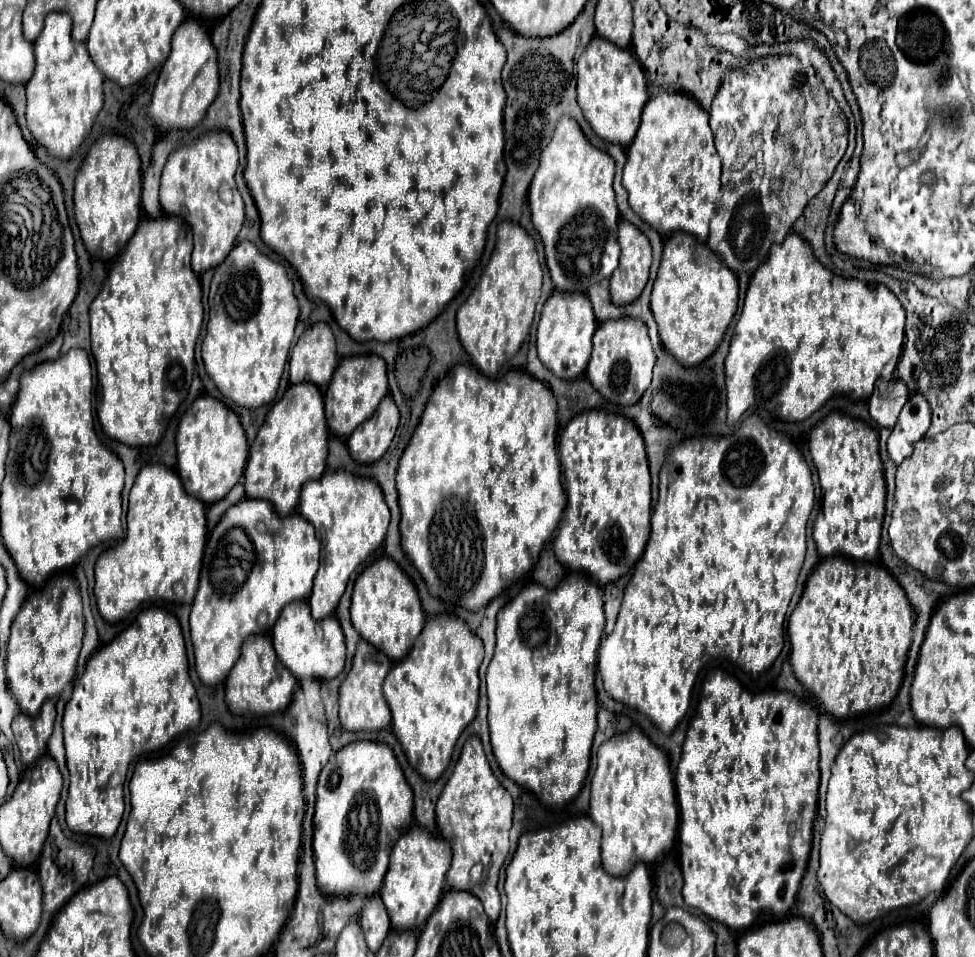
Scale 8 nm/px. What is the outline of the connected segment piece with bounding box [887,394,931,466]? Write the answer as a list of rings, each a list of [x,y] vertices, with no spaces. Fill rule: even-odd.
[[[913,394],[901,410],[901,416],[887,440],[887,452],[895,466],[899,466],[907,456],[911,456],[913,444],[925,436],[929,424],[931,410],[925,396]]]

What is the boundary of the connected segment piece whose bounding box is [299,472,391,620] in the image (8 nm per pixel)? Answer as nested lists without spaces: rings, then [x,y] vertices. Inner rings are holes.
[[[327,472],[321,480],[311,480],[309,484],[305,484],[305,488],[301,490],[299,512],[317,528],[323,542],[321,568],[315,576],[313,592],[309,596],[311,616],[315,620],[321,620],[335,612],[351,572],[361,562],[365,562],[367,556],[373,554],[385,540],[391,512],[381,488],[375,482],[353,478],[347,472]]]

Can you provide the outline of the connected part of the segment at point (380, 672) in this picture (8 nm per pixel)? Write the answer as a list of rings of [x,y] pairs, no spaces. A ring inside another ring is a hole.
[[[365,640],[359,642],[355,658],[353,658],[353,668],[347,674],[347,678],[343,680],[341,692],[339,692],[339,720],[345,730],[353,730],[353,732],[381,730],[391,724],[391,710],[389,710],[383,690],[381,690],[389,668],[391,668],[391,660],[383,652],[379,652]]]

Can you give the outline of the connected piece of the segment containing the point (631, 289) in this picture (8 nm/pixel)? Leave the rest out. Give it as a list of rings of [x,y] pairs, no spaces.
[[[619,222],[619,248],[621,262],[613,272],[611,284],[611,300],[617,306],[631,304],[643,292],[649,268],[651,268],[651,244],[647,236],[635,228],[631,222]]]

